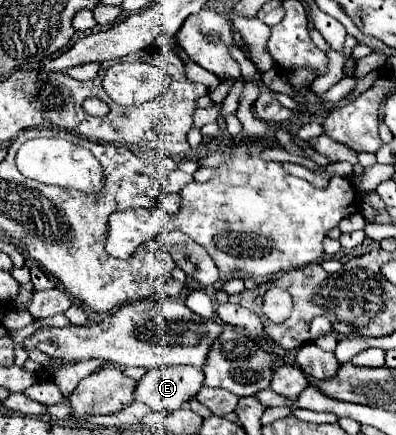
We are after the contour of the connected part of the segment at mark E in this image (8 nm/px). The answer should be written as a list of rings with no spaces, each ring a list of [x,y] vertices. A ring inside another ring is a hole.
[[[194,366],[148,370],[138,382],[136,400],[156,412],[174,412],[200,392],[202,382],[204,372]]]

